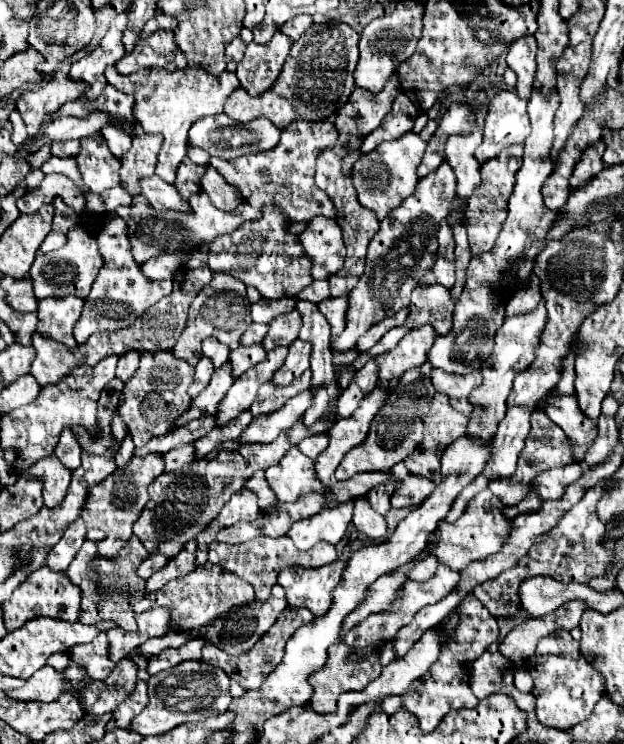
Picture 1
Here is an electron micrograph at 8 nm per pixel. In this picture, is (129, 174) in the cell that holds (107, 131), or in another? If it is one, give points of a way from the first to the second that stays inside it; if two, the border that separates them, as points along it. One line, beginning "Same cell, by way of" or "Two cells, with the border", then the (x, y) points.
Two cells, with the border (121, 159), (121, 157), (128, 150), (130, 150), (133, 136)

